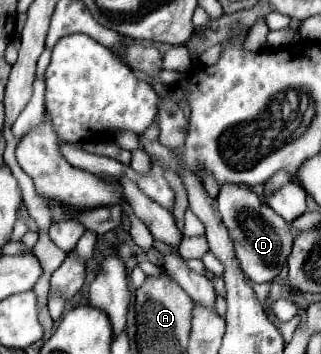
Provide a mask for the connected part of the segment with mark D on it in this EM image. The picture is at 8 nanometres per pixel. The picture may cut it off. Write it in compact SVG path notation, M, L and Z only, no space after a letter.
M233 183L221 185L217 207L223 217L223 225L227 227L235 243L235 253L239 257L243 273L253 283L271 283L279 275L291 253L293 235L289 231L289 225L275 211L271 211L271 207L265 205L251 189Z

